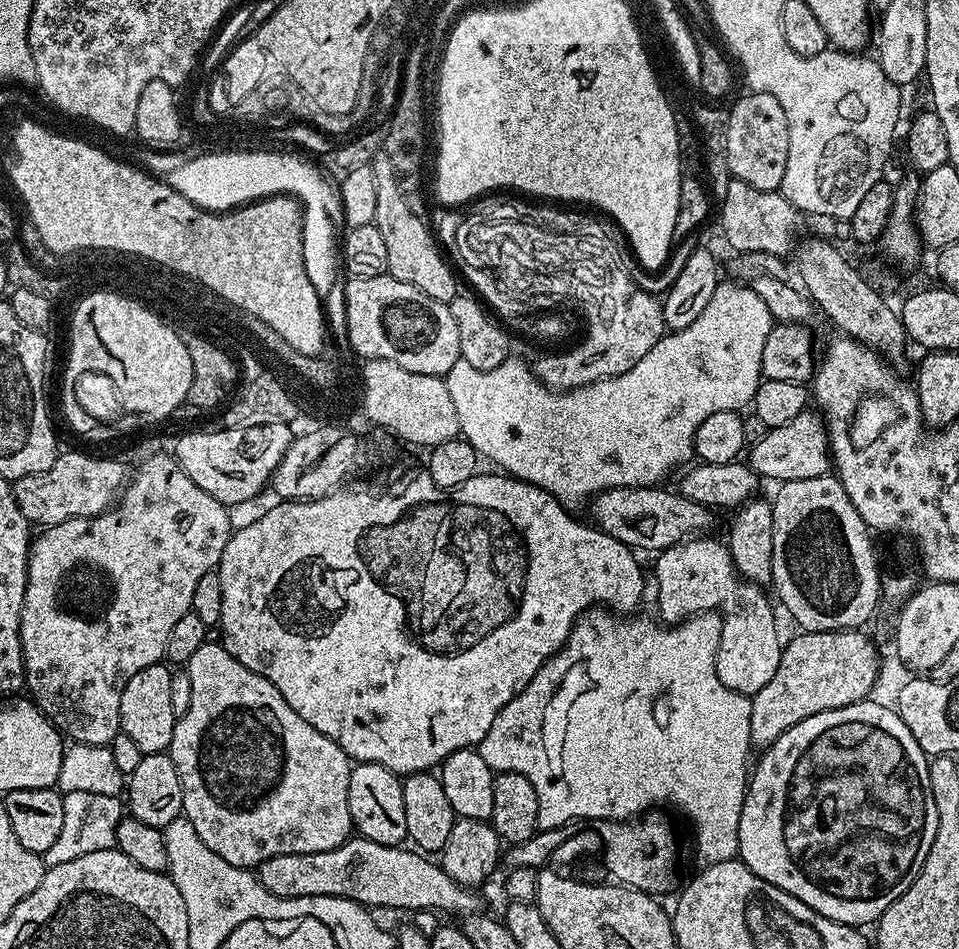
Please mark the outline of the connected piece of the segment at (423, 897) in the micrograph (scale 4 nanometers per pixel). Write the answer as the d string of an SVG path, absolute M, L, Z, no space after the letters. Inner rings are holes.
M356 834L342 846L334 850L322 850L318 854L278 854L274 858L266 858L266 862L258 865L258 875L262 886L270 890L270 894L278 894L278 898L314 898L315 896L337 896L363 904L369 910L376 908L405 908L408 914L418 910L432 909L434 912L460 912L459 914L476 914L481 911L480 900L473 889L454 882L450 874L446 874L435 859L421 854L408 846L379 844L373 840Z

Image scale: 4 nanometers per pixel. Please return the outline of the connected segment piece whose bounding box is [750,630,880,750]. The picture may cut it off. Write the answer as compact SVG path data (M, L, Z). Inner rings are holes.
M860 630L846 632L801 631L783 645L774 678L751 697L750 738L757 749L768 748L799 720L831 708L857 704L876 684L880 660L872 640Z

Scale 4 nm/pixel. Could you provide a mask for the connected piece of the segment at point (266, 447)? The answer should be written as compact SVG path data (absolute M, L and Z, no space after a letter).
M270 422L266 426L245 428L217 427L217 432L188 432L176 440L174 455L180 469L206 494L225 506L244 504L263 488L269 487L273 474L294 439L291 423Z

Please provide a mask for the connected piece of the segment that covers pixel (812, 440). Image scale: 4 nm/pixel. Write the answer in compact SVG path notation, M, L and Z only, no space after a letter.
M805 410L802 414L798 414L798 418L786 422L786 426L767 429L765 437L751 445L746 460L765 481L783 482L829 475L828 430L823 416L819 411Z

